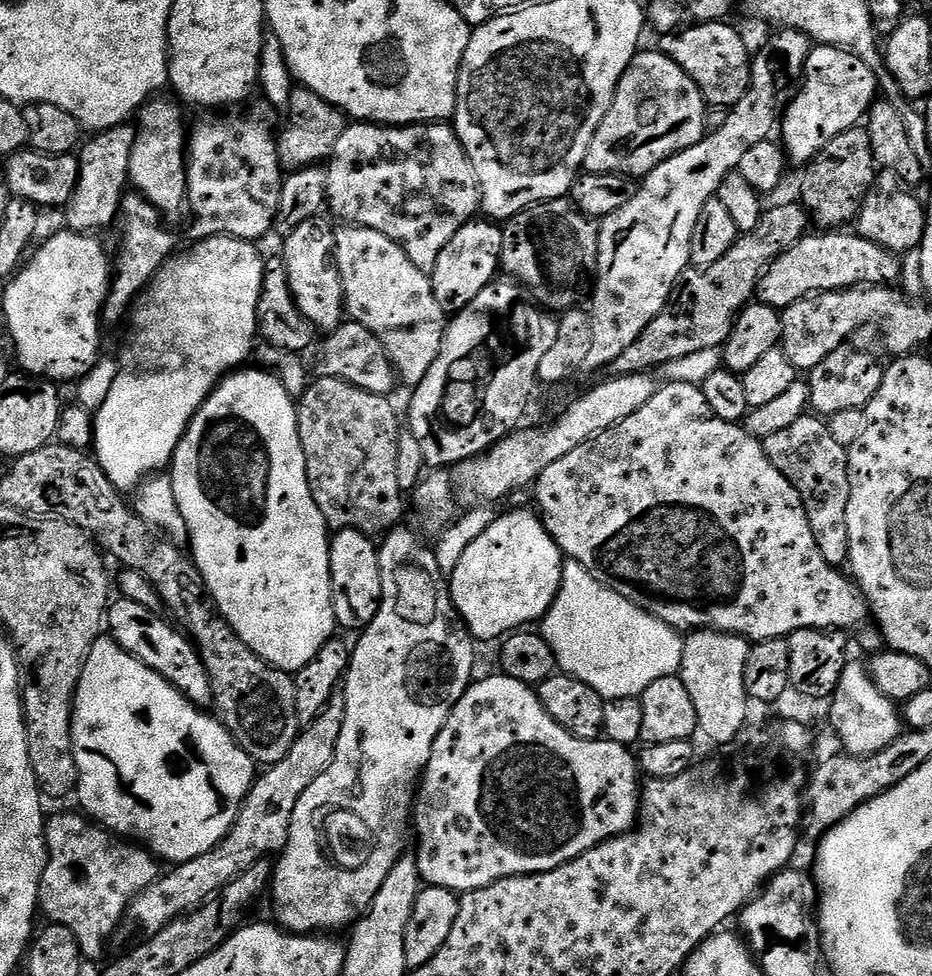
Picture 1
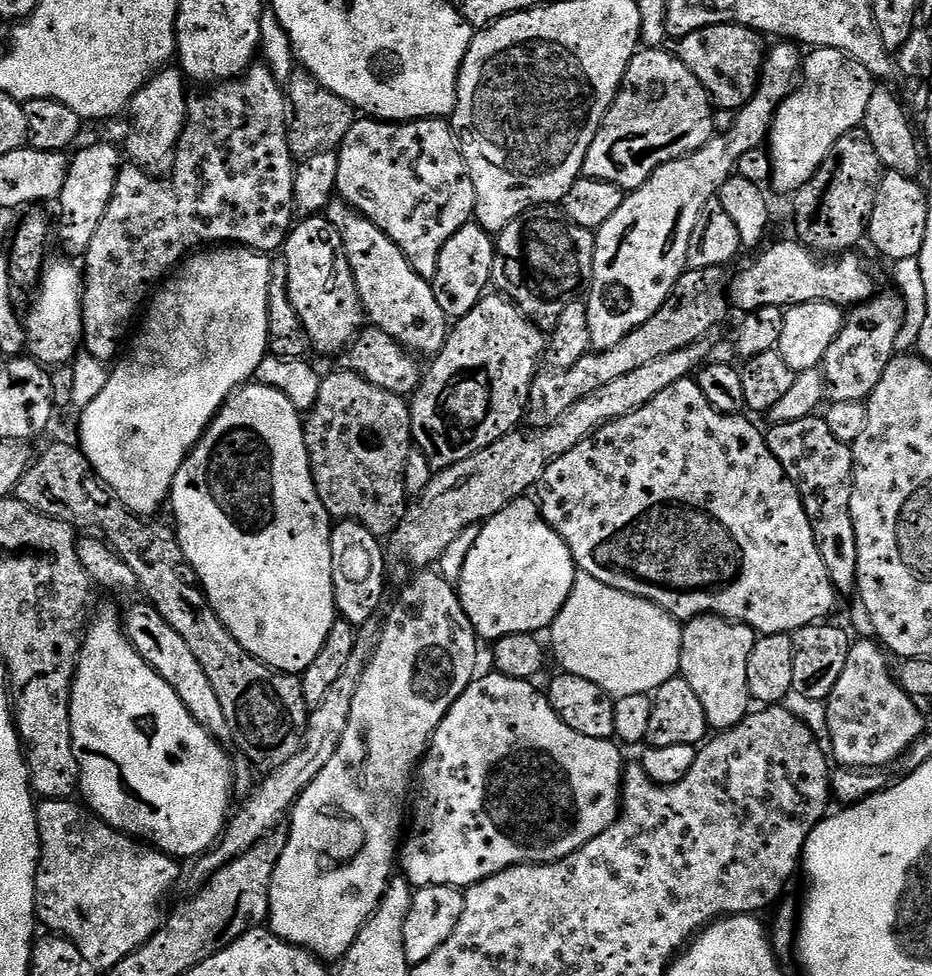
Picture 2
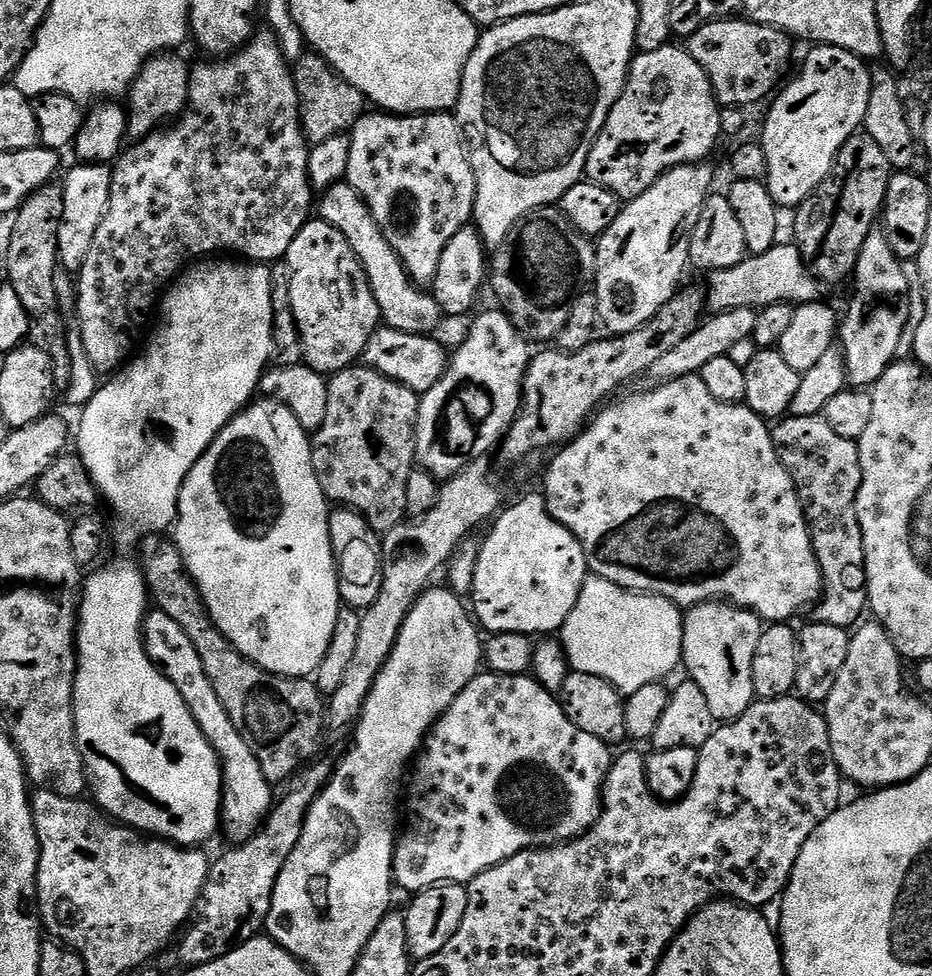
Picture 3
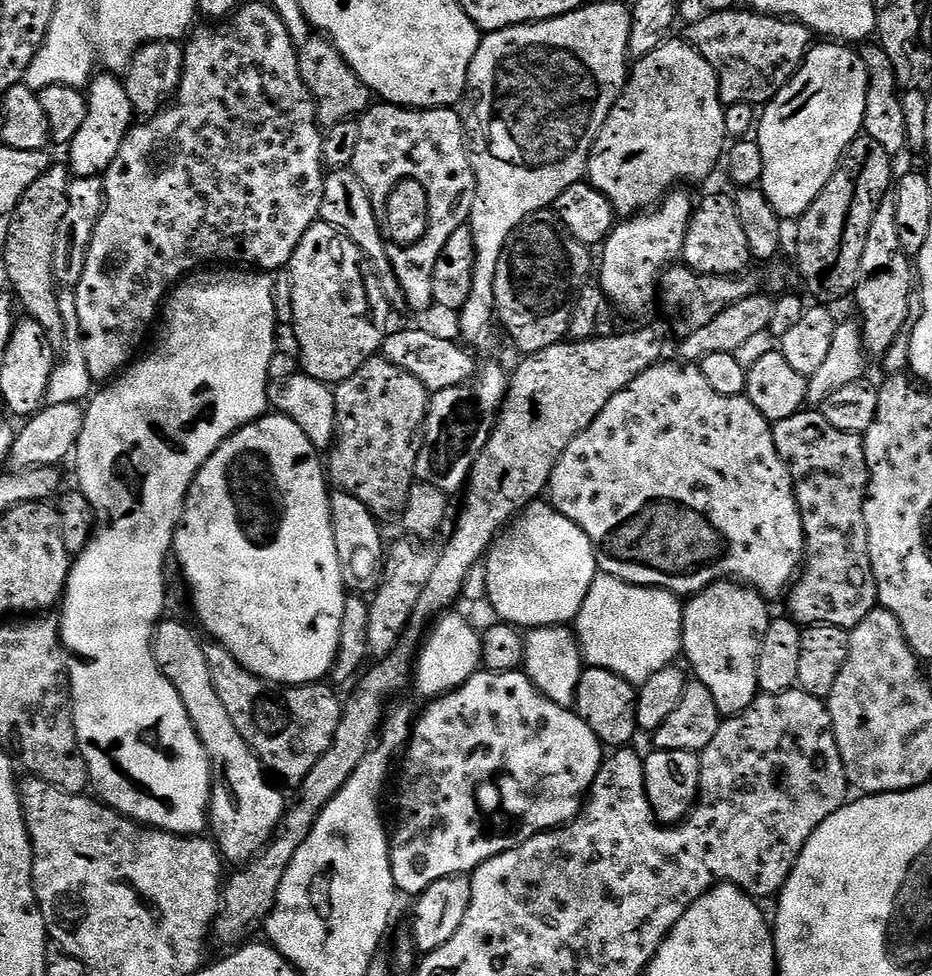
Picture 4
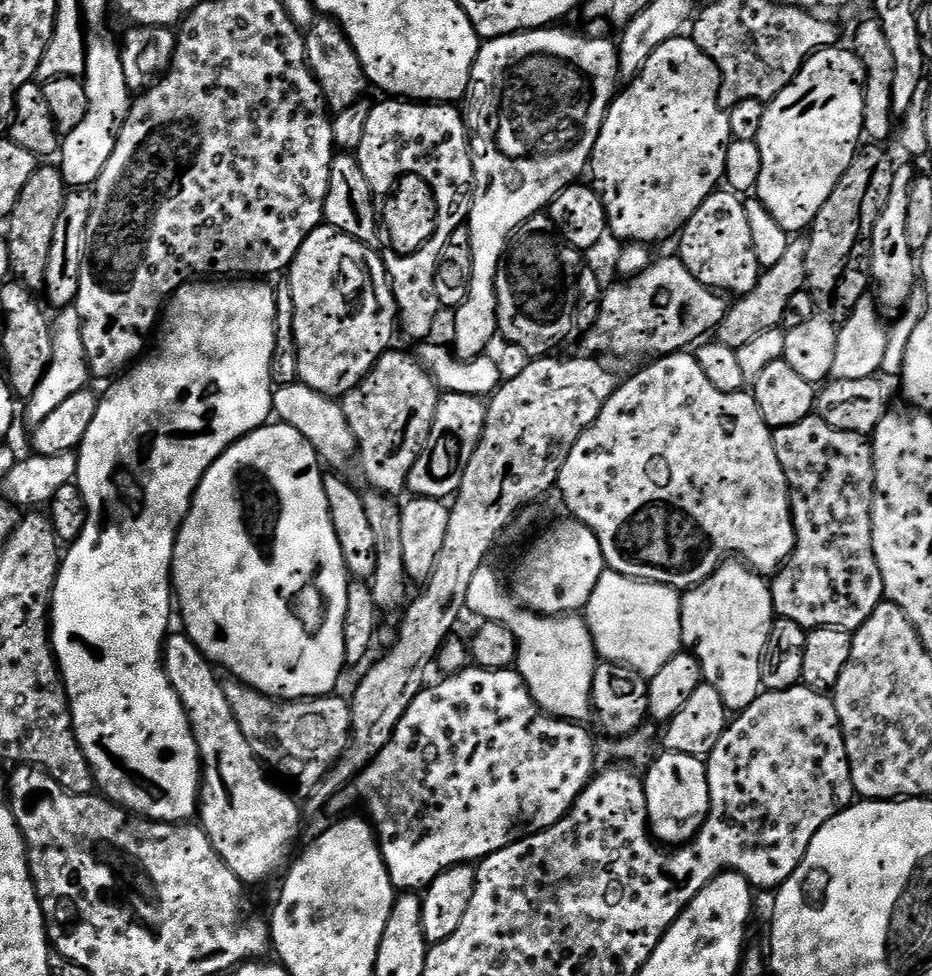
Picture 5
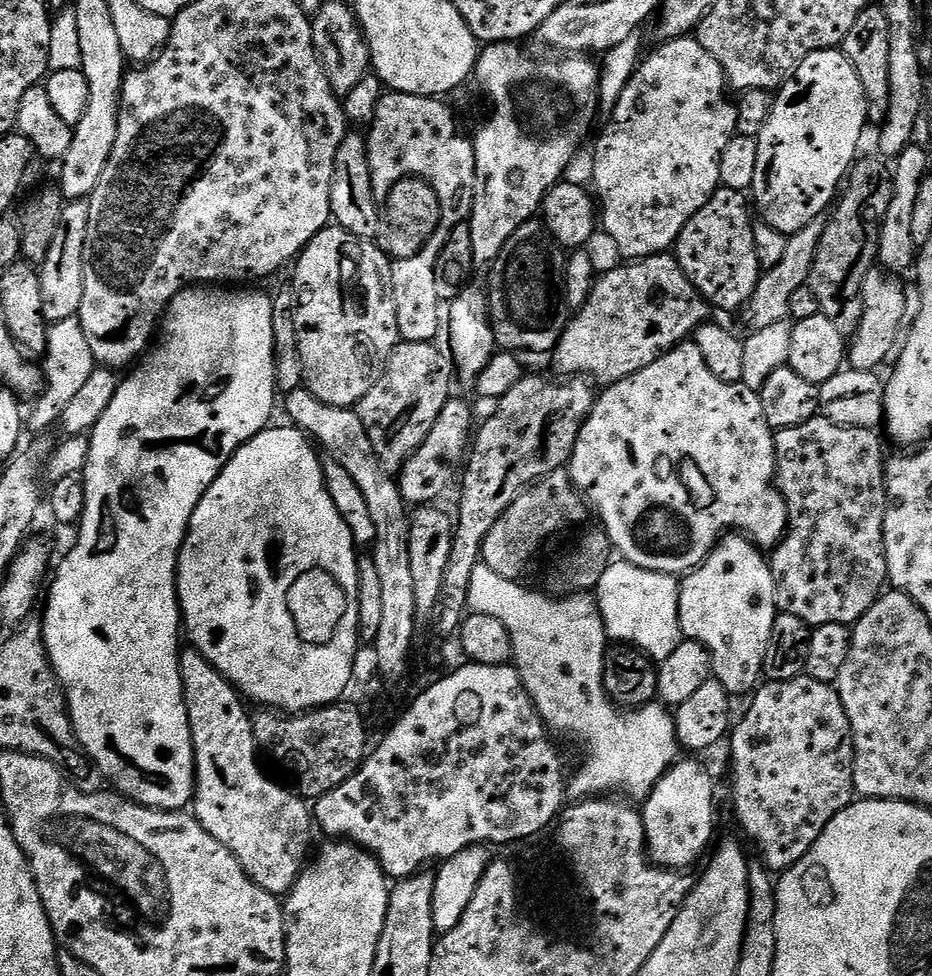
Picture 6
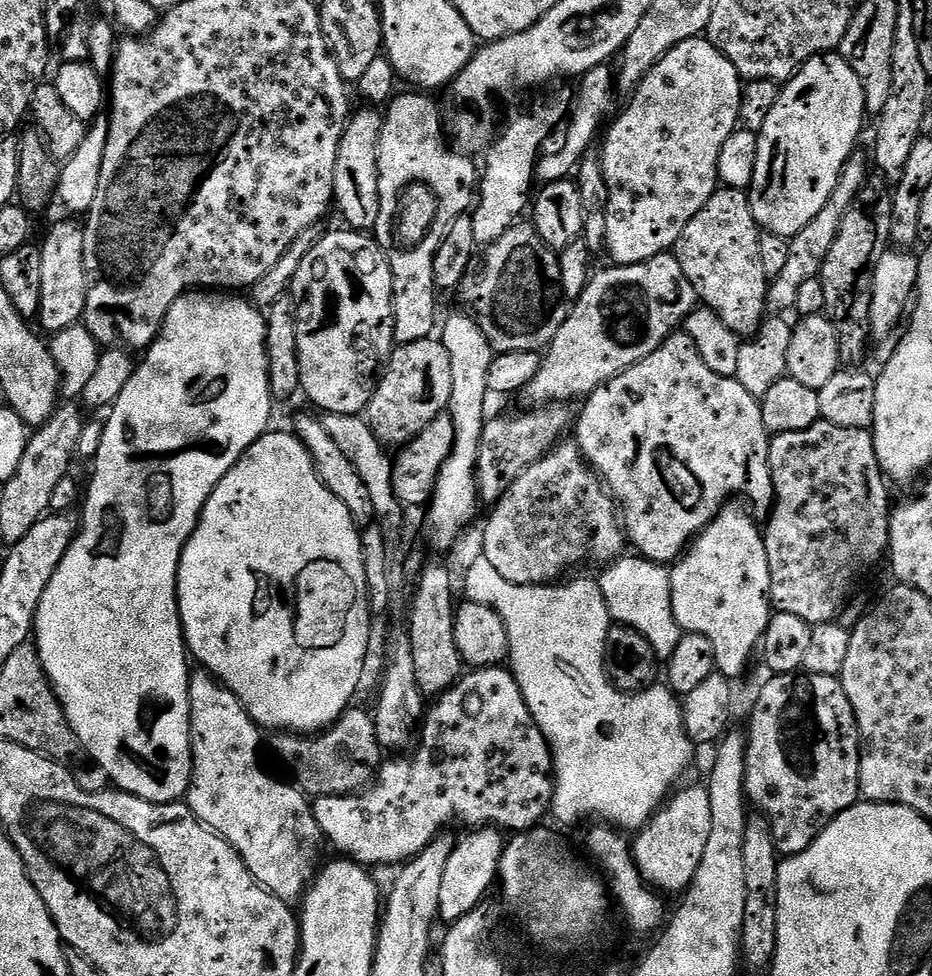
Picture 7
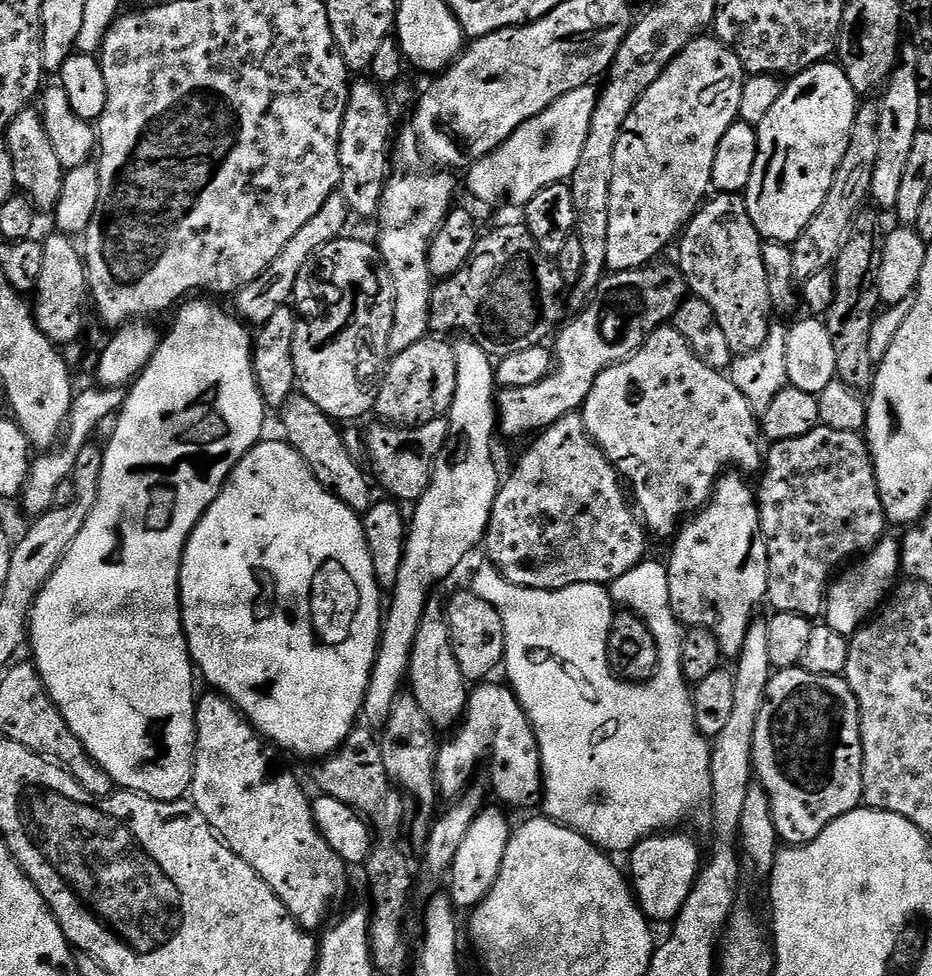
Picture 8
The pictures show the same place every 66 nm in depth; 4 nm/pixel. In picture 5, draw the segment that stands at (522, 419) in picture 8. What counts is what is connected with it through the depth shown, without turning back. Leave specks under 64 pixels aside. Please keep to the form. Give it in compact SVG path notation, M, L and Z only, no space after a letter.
M676 254L664 256L661 260L653 259L637 276L619 282L621 284L613 288L603 289L595 311L596 321L583 333L585 353L599 354L604 358L655 358L683 352L703 341L707 332L708 335L715 333L730 307L729 301L724 301L727 299L716 289L698 282Z

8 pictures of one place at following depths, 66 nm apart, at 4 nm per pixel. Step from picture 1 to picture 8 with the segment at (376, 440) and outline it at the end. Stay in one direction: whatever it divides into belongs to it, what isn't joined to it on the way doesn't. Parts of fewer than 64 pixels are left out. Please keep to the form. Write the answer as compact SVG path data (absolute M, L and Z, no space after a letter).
M426 338L422 342L414 342L410 350L395 353L387 361L376 390L374 409L383 423L415 426L441 419L447 413L456 389L458 362L452 344L444 340L447 339Z

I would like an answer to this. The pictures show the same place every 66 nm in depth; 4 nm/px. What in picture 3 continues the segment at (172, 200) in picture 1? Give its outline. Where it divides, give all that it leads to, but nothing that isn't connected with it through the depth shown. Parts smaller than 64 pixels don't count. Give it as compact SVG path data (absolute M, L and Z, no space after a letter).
M167 52L153 56L144 64L142 70L131 84L127 94L126 110L128 113L128 135L134 142L150 136L165 124L179 119L187 109L189 98L189 74L191 65Z

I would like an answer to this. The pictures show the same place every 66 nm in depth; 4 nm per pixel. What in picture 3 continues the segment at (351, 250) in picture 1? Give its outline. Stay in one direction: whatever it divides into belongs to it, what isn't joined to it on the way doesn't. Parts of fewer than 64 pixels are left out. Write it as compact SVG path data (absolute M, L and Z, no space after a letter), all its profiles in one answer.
M346 182L333 185L323 193L324 201L319 201L318 216L330 226L334 226L350 242L354 254L364 267L366 278L370 282L370 290L374 294L374 302L378 302L381 321L394 330L402 330L406 334L427 336L435 333L435 328L442 321L440 307L425 289L418 287L408 279L408 272L398 258L396 251L391 248L384 237L384 229L374 222L372 211L368 204Z

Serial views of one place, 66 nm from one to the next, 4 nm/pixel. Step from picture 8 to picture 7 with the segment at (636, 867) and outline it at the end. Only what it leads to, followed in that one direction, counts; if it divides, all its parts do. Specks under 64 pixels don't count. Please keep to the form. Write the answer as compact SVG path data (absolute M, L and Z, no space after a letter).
M707 787L683 788L669 795L660 811L635 833L636 840L634 836L631 841L632 857L640 877L648 887L665 897L679 897L690 882L694 882L694 873L698 871L706 841L710 838L710 794Z

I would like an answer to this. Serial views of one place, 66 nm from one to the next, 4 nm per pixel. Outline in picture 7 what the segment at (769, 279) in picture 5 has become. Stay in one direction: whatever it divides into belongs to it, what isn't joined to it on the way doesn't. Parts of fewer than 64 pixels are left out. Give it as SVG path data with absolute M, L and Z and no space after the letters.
M853 154L846 162L842 174L838 178L838 186L834 186L834 194L826 202L826 206L818 214L814 214L810 226L799 234L788 240L788 257L786 266L777 276L771 277L768 286L767 311L772 314L788 314L793 311L798 302L798 290L806 282L819 277L822 266L826 262L826 254L830 254L830 246L834 246L834 238L838 236L838 230L842 226L842 218L846 210L852 207L854 198L861 192L870 179L868 164L860 157L860 154Z

